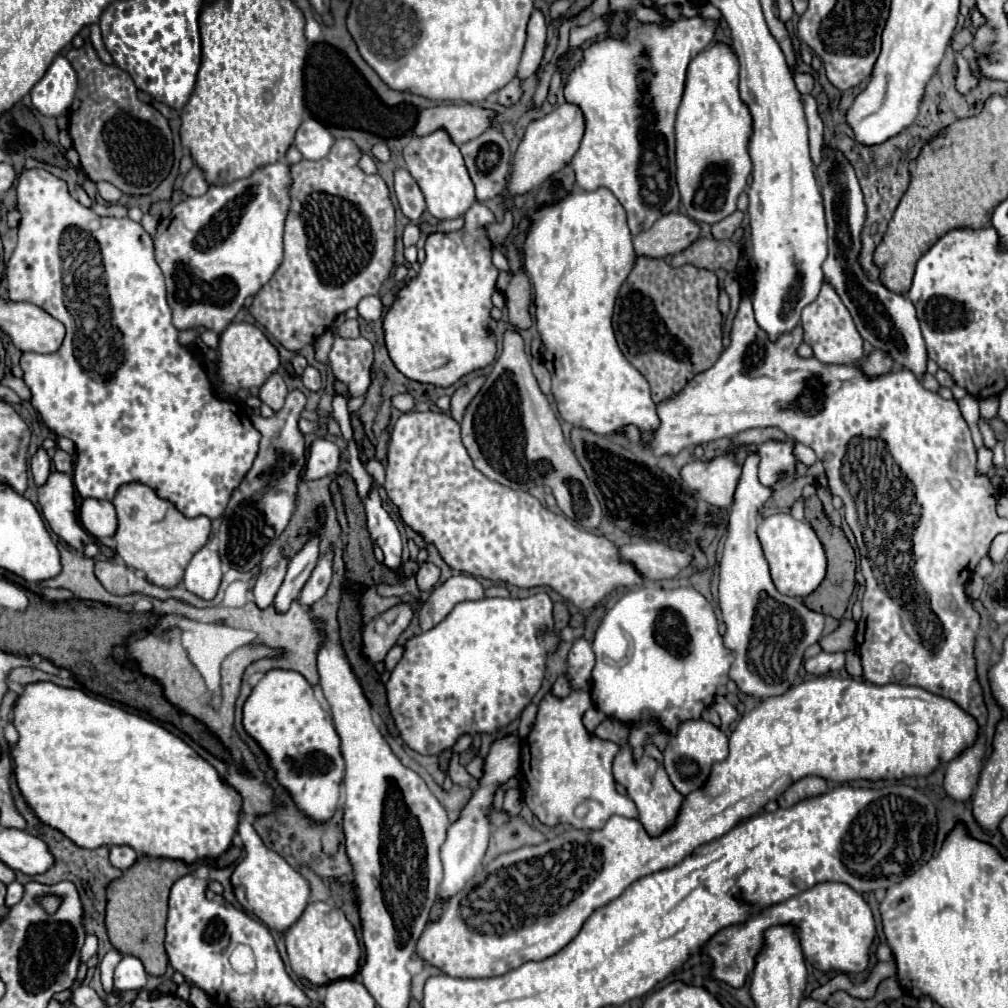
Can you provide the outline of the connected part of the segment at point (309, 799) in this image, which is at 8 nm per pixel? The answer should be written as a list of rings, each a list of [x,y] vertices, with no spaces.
[[[269,670],[263,680],[253,688],[249,698],[243,706],[243,728],[253,736],[253,740],[261,746],[265,752],[269,766],[275,770],[277,782],[285,788],[285,792],[293,798],[299,812],[309,820],[323,824],[333,818],[339,802],[339,786],[345,774],[345,760],[341,754],[341,738],[333,726],[333,720],[329,712],[321,708],[321,704],[315,700],[311,684],[293,670]]]

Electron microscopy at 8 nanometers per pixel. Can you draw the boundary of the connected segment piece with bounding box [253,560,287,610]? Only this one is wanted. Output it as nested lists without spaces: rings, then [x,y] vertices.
[[[279,560],[275,566],[271,566],[269,570],[261,572],[255,586],[253,586],[253,594],[255,594],[255,604],[257,608],[267,608],[271,606],[275,592],[279,590],[279,584],[283,582],[283,576],[287,572],[287,560]]]

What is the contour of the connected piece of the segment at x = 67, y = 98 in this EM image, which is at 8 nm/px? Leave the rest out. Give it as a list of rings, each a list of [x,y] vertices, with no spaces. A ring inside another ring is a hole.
[[[57,56],[45,76],[33,86],[33,106],[43,116],[67,114],[77,90],[77,74],[65,56]]]

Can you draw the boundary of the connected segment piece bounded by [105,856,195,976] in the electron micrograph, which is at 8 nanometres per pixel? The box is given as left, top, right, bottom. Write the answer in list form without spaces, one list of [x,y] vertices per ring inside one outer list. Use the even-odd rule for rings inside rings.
[[[139,856],[139,860],[131,868],[127,868],[121,878],[113,880],[107,886],[105,924],[107,924],[111,944],[121,954],[137,956],[151,976],[163,976],[169,964],[167,952],[163,946],[169,890],[179,878],[183,878],[185,874],[191,874],[193,870],[195,870],[195,864],[187,864],[183,860]]]

